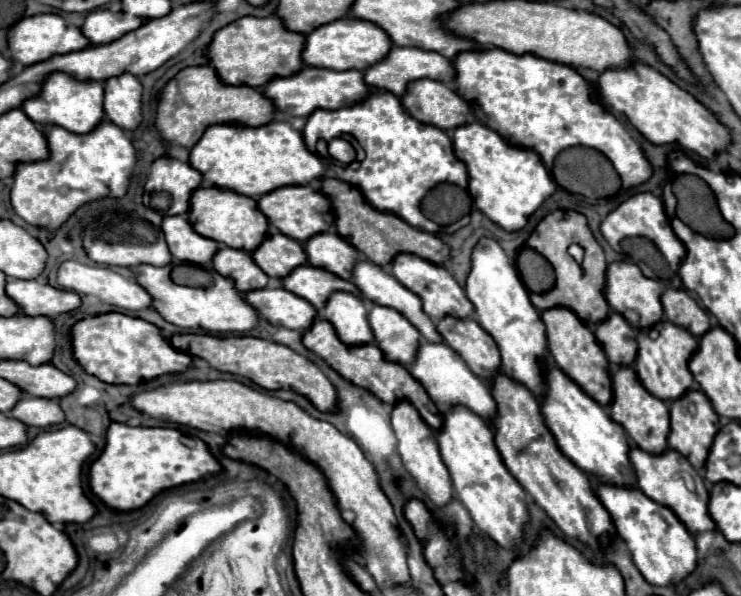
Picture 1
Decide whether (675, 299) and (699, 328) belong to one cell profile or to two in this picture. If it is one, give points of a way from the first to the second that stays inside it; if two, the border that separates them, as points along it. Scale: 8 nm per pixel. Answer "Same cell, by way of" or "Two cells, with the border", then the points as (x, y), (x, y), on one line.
Same cell, by way of (684, 297)

